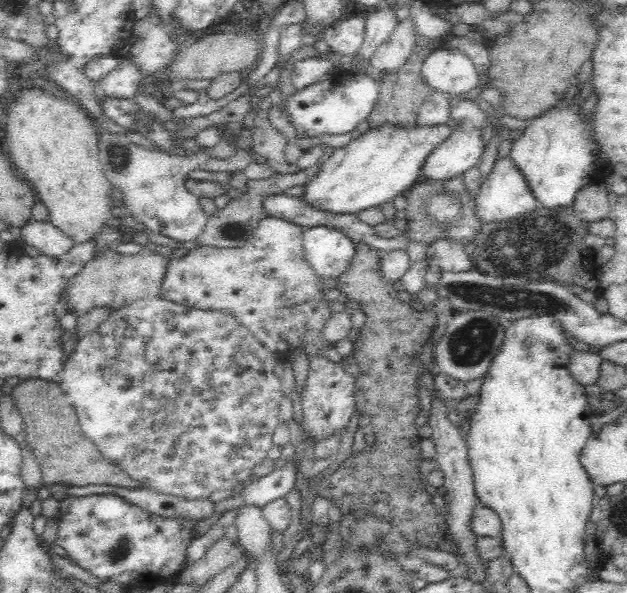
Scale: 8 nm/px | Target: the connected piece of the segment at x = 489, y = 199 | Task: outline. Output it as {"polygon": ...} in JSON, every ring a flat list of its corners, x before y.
{"polygon":[[500,156,494,162,492,172,483,178,481,185,474,195,476,216,482,219,482,222,491,220,506,220,512,217,520,216,530,212,539,201,534,192,528,185,526,175,520,171,520,167,514,163,514,159,508,156]]}

